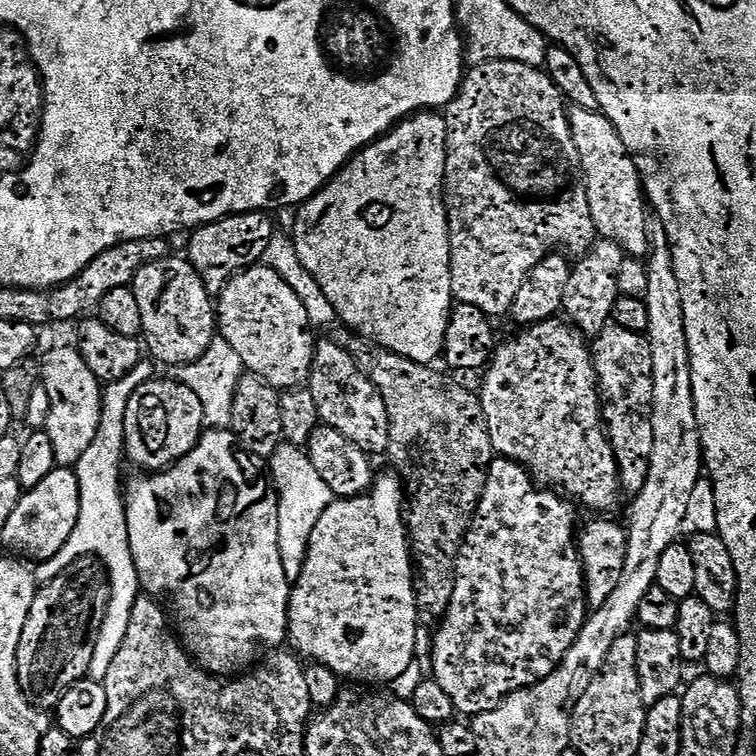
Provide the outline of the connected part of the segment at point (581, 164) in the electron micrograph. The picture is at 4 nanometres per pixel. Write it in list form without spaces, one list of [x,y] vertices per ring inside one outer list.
[[[588,108],[571,109],[570,112],[572,148],[590,218],[599,239],[615,242],[629,257],[642,258],[648,250],[648,206],[642,176],[614,125],[607,118],[600,120],[595,120]]]

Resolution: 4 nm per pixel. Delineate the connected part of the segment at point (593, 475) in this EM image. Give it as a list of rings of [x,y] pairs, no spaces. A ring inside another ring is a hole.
[[[560,318],[538,321],[536,324],[530,324],[528,327],[521,327],[517,332],[518,334],[513,340],[508,340],[505,344],[500,342],[495,345],[492,358],[488,361],[482,372],[482,375],[484,375],[484,385],[478,388],[482,410],[484,410],[486,414],[490,442],[493,443],[495,455],[497,457],[515,460],[517,463],[524,465],[528,472],[531,473],[533,481],[540,483],[541,480],[542,483],[549,484],[549,486],[552,487],[549,489],[559,490],[565,497],[575,501],[577,505],[585,504],[586,507],[593,508],[596,514],[607,513],[604,511],[606,511],[607,508],[614,507],[616,504],[618,475],[615,458],[612,456],[612,447],[609,444],[605,429],[602,427],[602,405],[598,395],[597,373],[593,368],[593,358],[590,355],[589,345]]]

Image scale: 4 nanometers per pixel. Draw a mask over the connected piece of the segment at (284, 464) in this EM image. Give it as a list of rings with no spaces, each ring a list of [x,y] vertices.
[[[279,443],[269,457],[270,470],[276,484],[279,514],[279,548],[281,562],[287,581],[294,582],[302,572],[305,561],[305,548],[309,534],[324,513],[336,499],[330,486],[314,470],[308,454],[299,446],[290,443]]]

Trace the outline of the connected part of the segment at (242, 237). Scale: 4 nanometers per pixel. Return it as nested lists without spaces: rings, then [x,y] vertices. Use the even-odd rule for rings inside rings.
[[[267,211],[241,212],[239,216],[223,216],[209,224],[201,224],[188,240],[188,265],[207,285],[209,293],[219,294],[225,284],[245,268],[253,267],[263,257],[274,233],[272,220]],[[257,259],[257,260],[256,260]]]

